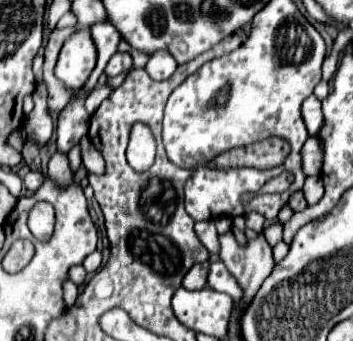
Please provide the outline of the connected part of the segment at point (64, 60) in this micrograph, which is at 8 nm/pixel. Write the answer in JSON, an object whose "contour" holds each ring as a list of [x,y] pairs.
{"contour":[[[89,29],[75,31],[65,43],[59,53],[59,61],[55,67],[57,79],[61,79],[73,91],[85,85],[89,73],[97,63],[97,49]]]}

